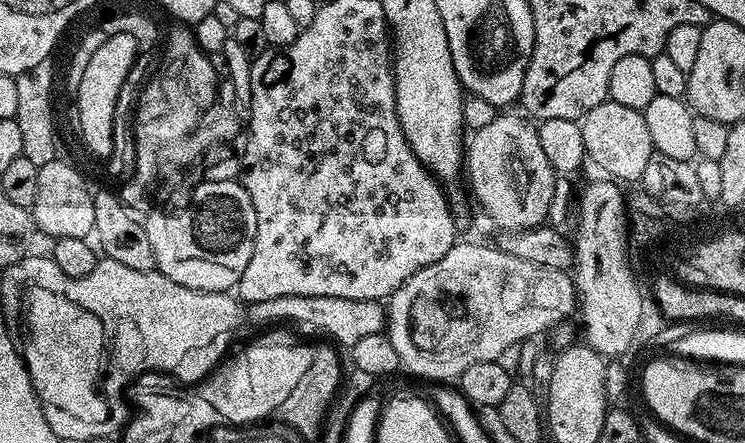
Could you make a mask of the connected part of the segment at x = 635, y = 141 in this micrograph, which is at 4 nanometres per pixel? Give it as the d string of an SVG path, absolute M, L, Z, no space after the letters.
M604 100L579 121L582 142L586 142L586 157L601 168L605 177L616 182L643 181L646 162L654 155L650 129L646 126L643 111L630 106L618 106L618 102Z

